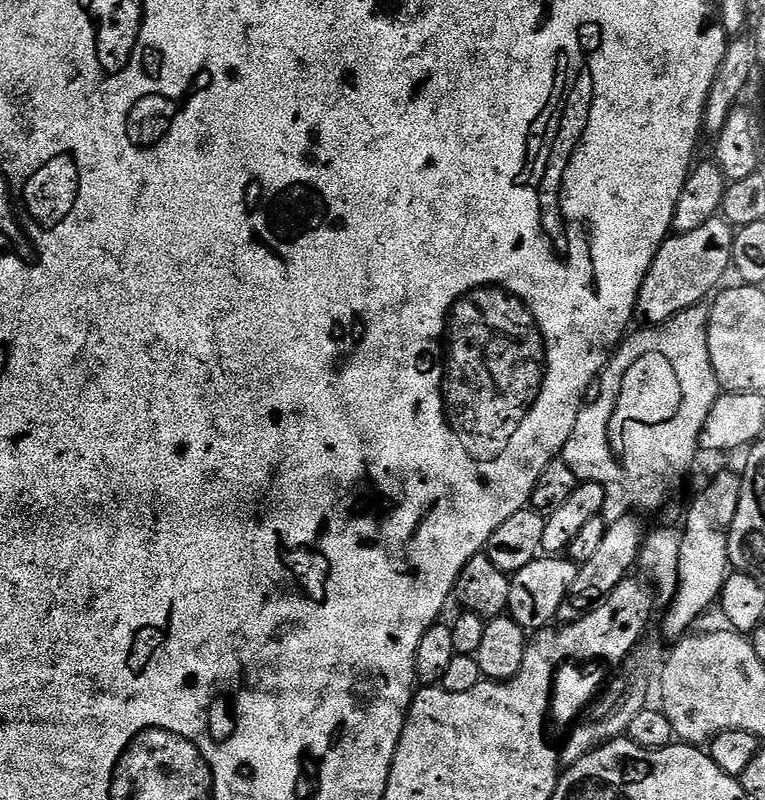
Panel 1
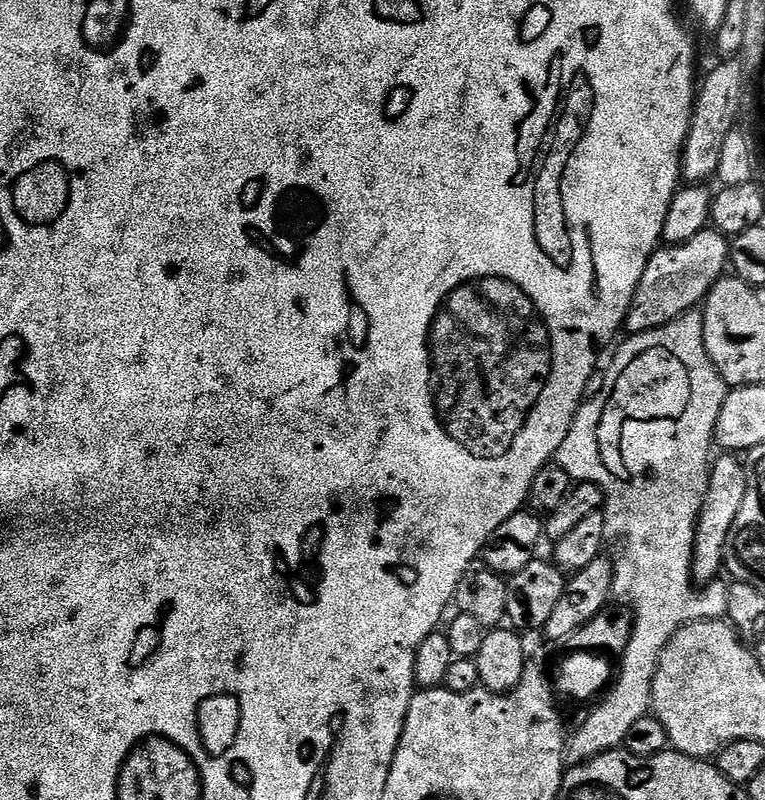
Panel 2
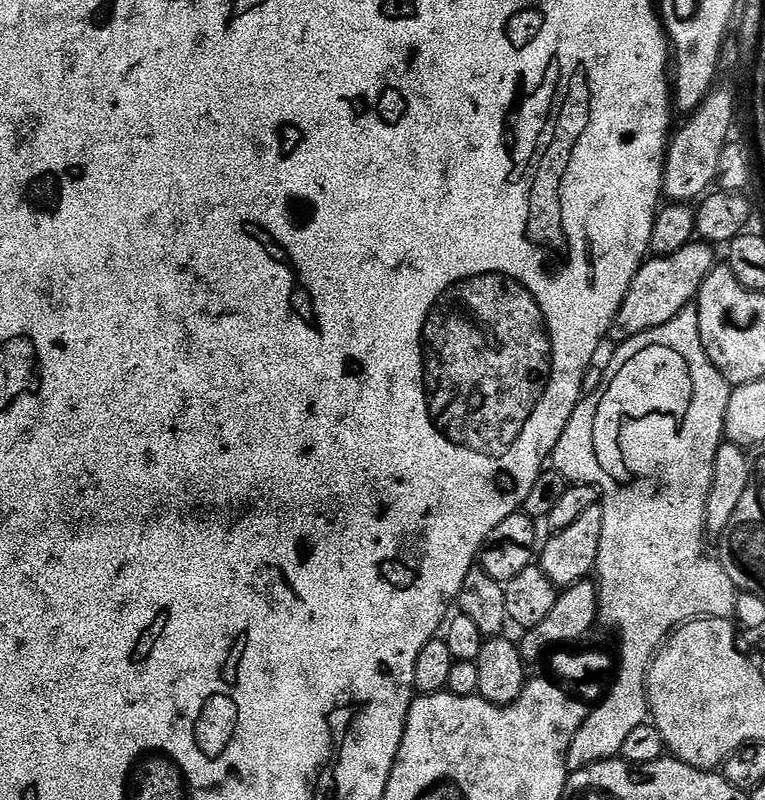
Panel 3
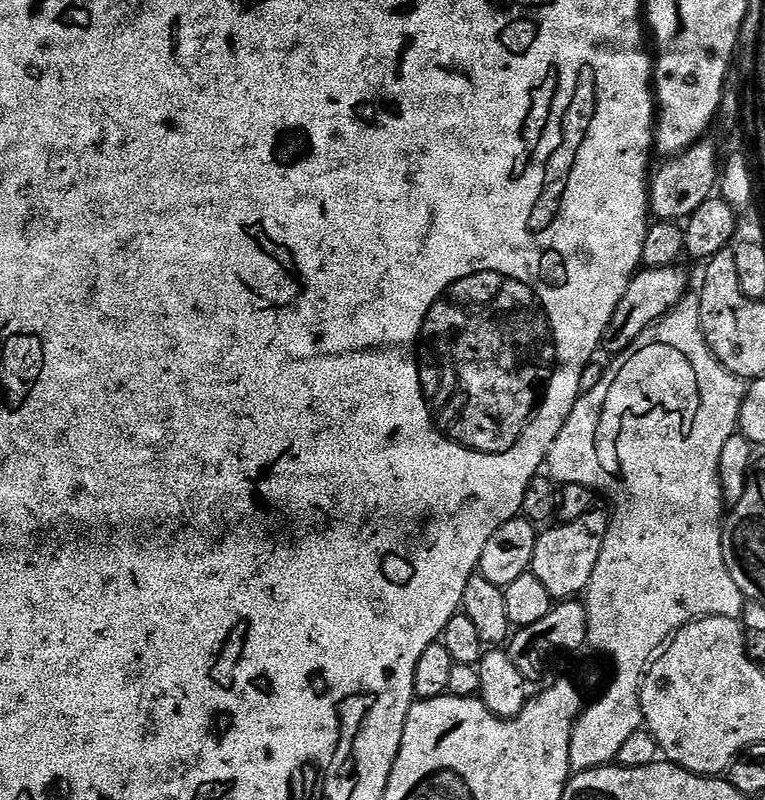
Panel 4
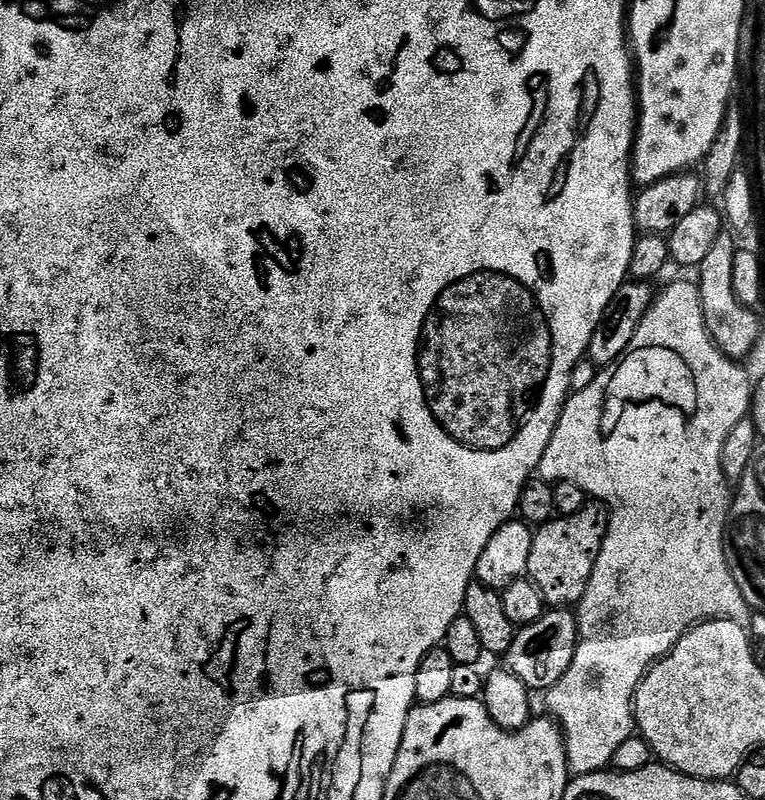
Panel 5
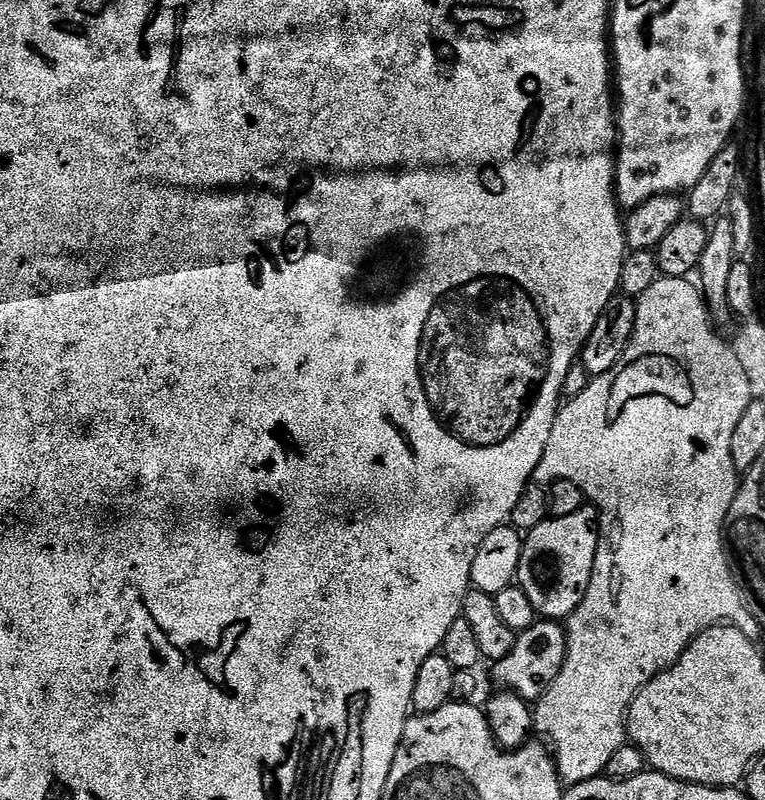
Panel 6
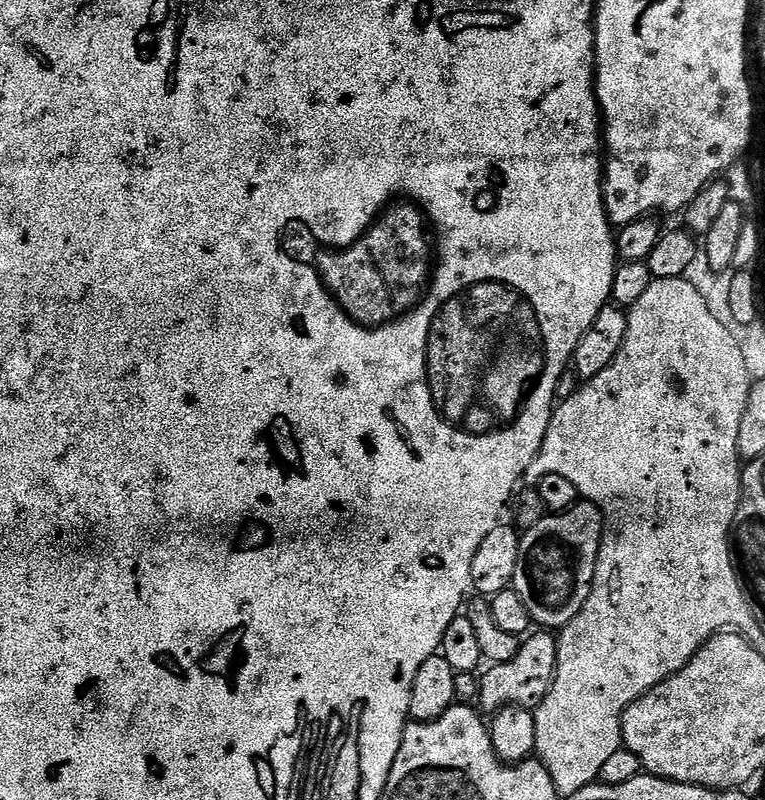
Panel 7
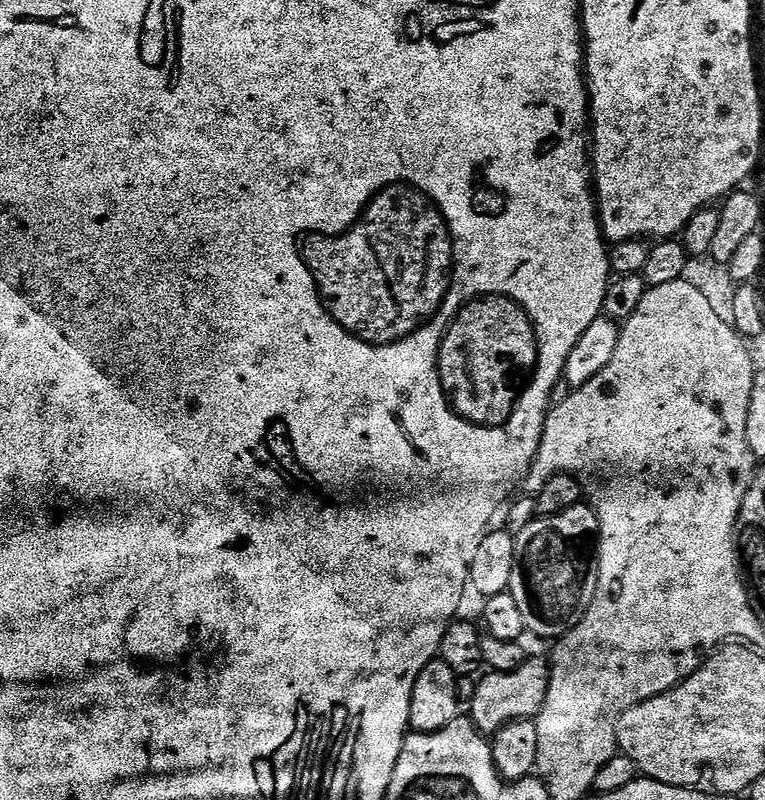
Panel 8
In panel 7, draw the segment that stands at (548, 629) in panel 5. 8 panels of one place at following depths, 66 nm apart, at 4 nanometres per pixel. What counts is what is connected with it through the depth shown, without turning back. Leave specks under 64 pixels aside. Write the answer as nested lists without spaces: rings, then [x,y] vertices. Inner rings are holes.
[[[533,631],[521,643],[518,654],[514,658],[510,658],[510,662],[491,665],[487,669],[489,672],[485,676],[483,674],[479,677],[479,707],[488,714],[494,713],[500,708],[536,709],[546,698],[546,694],[550,694],[550,686],[554,686],[558,666],[556,641],[557,637],[551,631]]]

